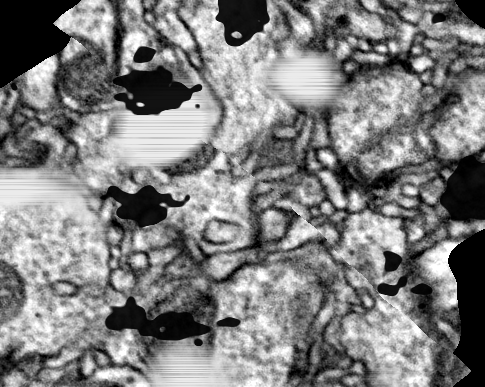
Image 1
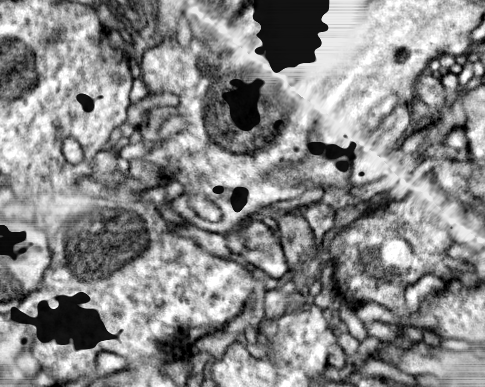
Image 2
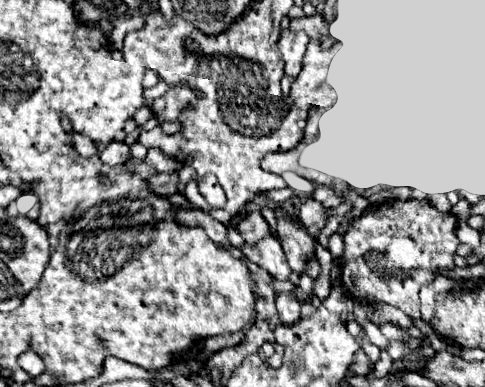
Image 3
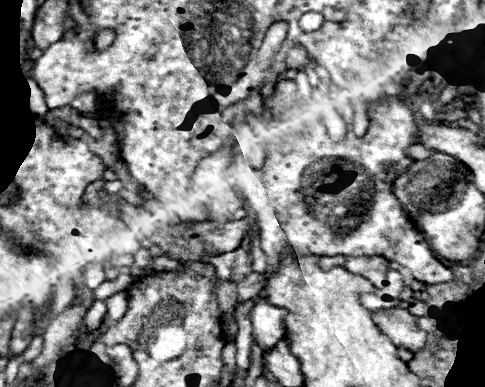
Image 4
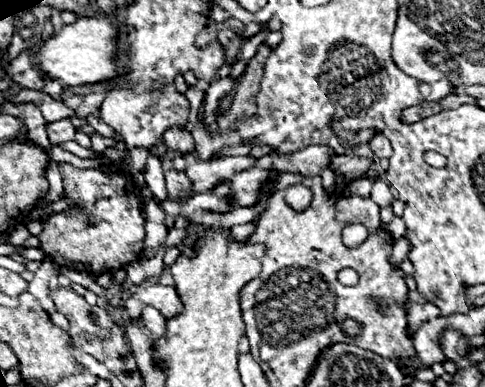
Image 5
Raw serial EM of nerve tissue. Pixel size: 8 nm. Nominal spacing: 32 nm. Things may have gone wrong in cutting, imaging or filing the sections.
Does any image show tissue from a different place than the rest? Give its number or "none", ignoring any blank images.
none

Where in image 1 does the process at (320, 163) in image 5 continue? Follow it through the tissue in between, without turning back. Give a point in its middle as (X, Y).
(219, 267)

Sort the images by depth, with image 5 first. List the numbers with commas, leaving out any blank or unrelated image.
5, 1, 3, 2, 4

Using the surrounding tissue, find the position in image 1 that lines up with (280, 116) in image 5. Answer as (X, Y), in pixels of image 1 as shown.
(263, 300)

